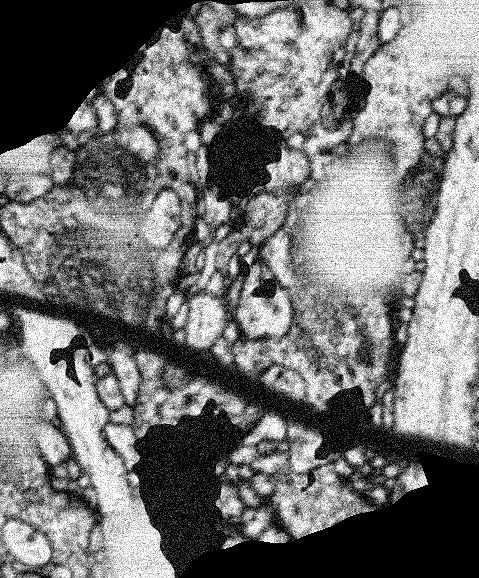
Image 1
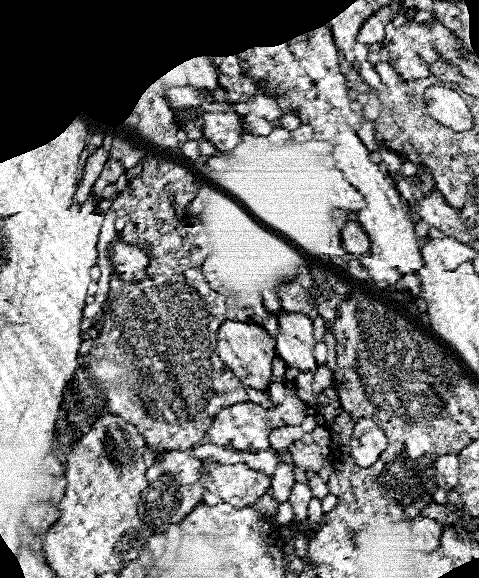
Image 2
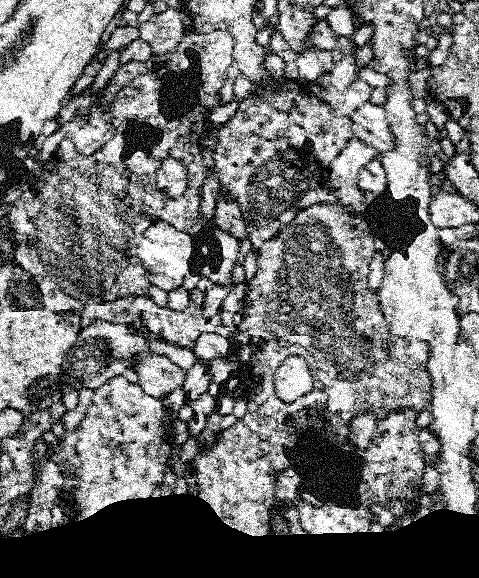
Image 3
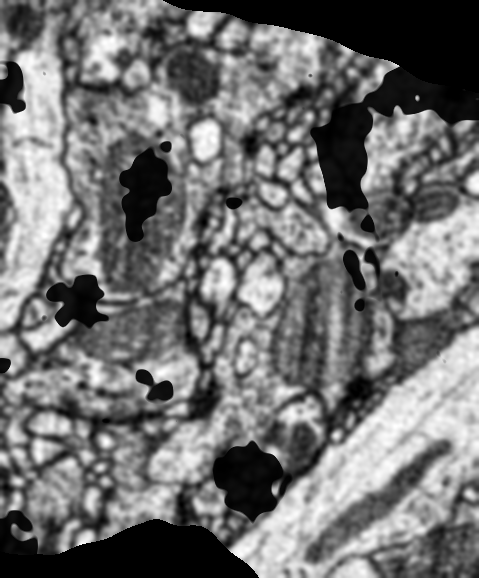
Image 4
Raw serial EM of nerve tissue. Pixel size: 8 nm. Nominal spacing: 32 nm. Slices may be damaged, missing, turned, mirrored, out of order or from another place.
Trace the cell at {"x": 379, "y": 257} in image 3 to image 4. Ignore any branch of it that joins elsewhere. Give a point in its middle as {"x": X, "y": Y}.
{"x": 74, "y": 217}

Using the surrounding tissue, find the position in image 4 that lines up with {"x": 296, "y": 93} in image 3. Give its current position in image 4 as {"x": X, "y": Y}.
{"x": 83, "y": 405}

